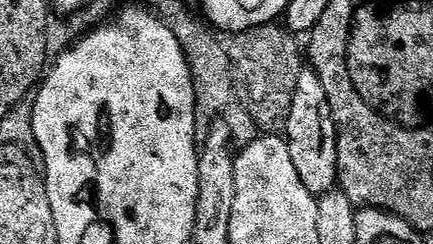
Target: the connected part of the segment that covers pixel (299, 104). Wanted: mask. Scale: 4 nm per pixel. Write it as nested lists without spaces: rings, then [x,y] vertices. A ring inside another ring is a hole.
[[[312,67],[301,69],[283,136],[289,141],[291,162],[295,162],[295,171],[303,181],[303,186],[307,186],[307,190],[311,190],[311,194],[318,198],[334,191],[338,187],[335,118],[331,114],[331,102],[327,102],[327,90],[323,90],[323,82],[319,82]]]

